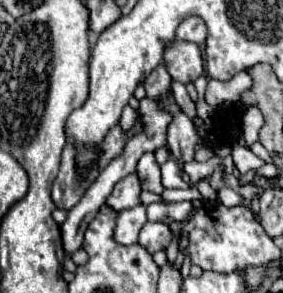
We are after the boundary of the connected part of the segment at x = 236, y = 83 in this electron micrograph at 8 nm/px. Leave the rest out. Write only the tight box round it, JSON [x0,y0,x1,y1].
[205,72,251,108]

